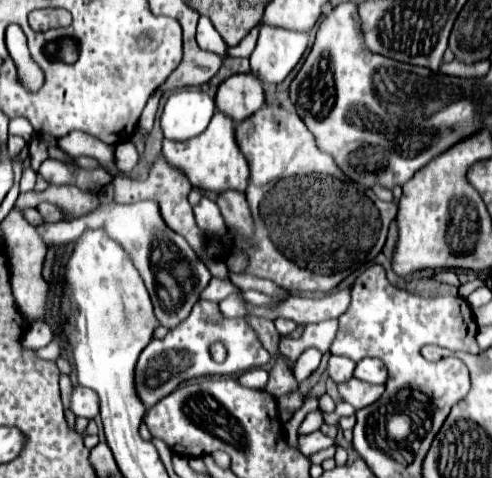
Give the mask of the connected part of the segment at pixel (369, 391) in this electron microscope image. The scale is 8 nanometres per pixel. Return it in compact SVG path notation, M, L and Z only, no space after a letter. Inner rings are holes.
M349 379L345 383L339 385L339 393L341 397L351 403L355 409L363 409L371 403L375 403L385 391L385 385L371 385L371 383L363 383L359 379Z

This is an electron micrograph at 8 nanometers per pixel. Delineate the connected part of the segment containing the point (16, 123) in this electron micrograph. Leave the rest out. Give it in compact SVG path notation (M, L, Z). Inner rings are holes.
M17 117L17 119L13 119L13 121L9 123L9 133L11 133L11 135L19 135L19 137L23 137L25 141L31 141L31 137L33 137L33 127L31 127L23 117Z

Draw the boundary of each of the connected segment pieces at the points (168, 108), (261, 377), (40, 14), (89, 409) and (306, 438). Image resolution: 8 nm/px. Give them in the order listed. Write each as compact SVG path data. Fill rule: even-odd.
M185 87L169 95L163 113L161 129L165 139L187 141L203 133L215 113L215 101L195 87Z
M263 369L248 370L243 375L239 375L239 383L243 387L253 387L253 389L263 390L268 377L268 372Z
M48 9L34 10L33 13L29 15L29 25L31 25L35 31L47 31L47 29L52 29L52 27L68 27L71 25L72 16L69 11L63 9L63 19L55 19L56 16L56 12L50 15Z
M75 387L71 395L71 411L77 417L87 417L87 419L93 419L95 415L99 415L97 393L93 393L93 389L87 389L87 387Z
M320 430L311 433L311 435L299 435L299 451L307 457L321 451L321 449L327 449L331 445L335 445L335 441L324 435Z

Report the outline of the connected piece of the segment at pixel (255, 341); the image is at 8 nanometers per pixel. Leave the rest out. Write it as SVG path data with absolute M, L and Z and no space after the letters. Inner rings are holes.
M199 299L191 315L177 327L171 329L163 339L153 339L141 353L135 369L135 385L141 401L153 407L157 401L167 397L181 381L203 377L203 375L233 375L253 367L263 367L269 363L271 355L261 345L257 333L243 319L229 319L219 311L219 305L213 301ZM213 343L223 343L227 357L223 363L211 359L209 347Z

